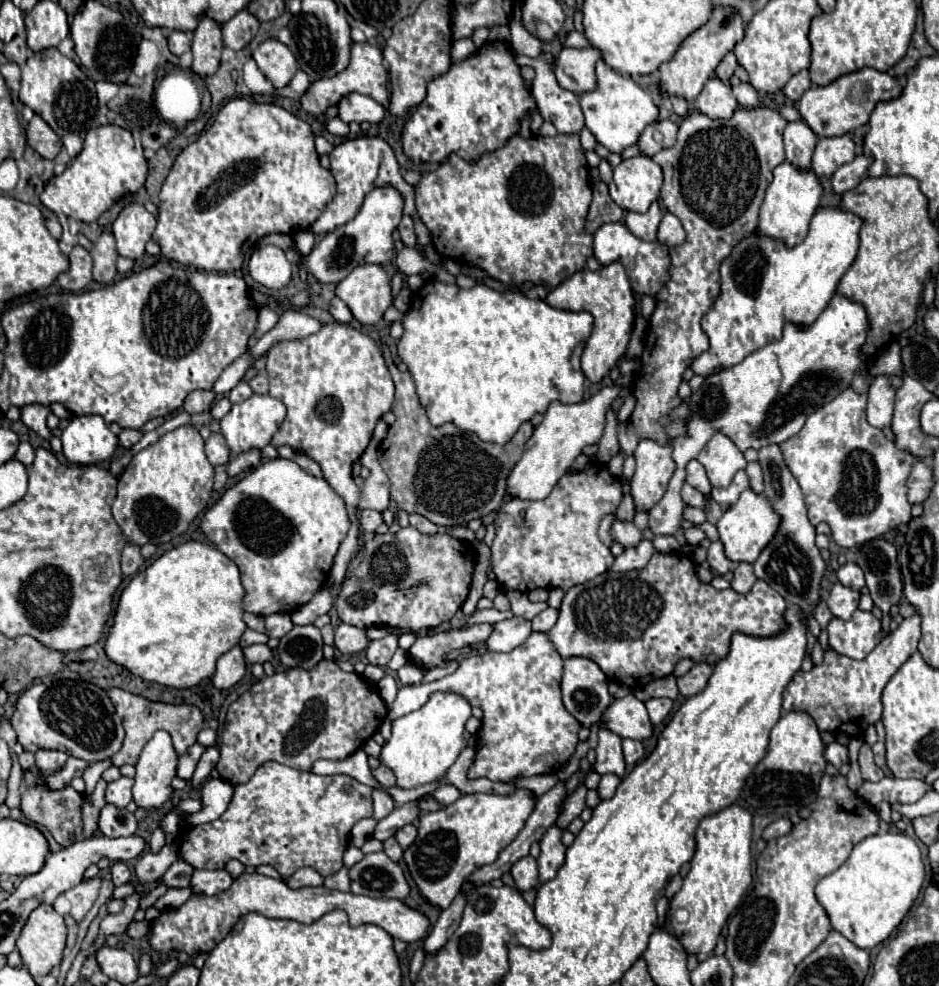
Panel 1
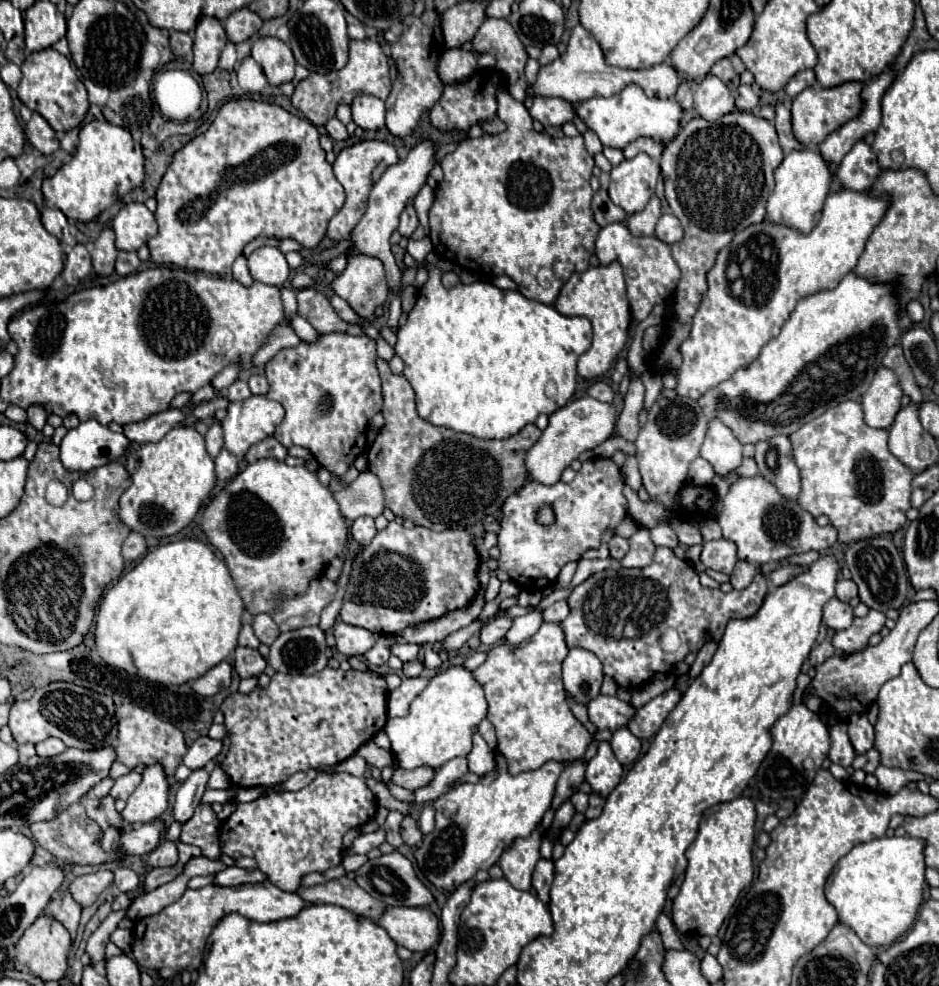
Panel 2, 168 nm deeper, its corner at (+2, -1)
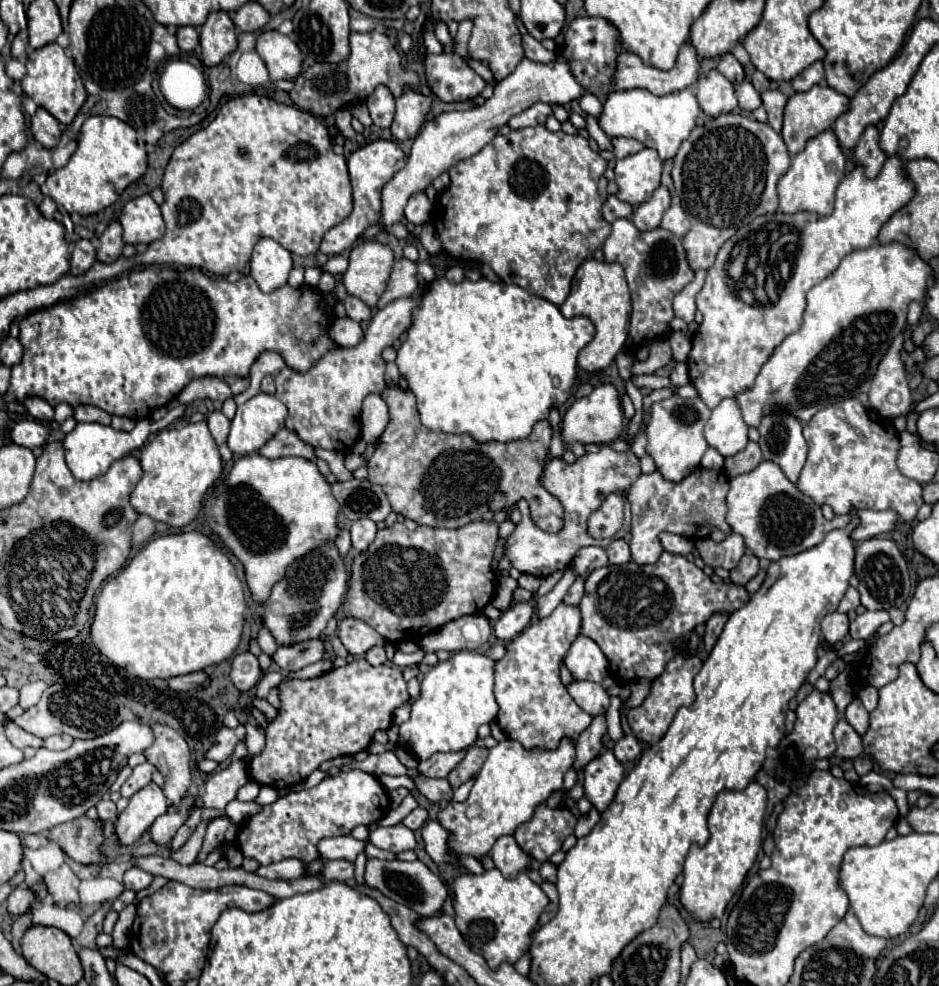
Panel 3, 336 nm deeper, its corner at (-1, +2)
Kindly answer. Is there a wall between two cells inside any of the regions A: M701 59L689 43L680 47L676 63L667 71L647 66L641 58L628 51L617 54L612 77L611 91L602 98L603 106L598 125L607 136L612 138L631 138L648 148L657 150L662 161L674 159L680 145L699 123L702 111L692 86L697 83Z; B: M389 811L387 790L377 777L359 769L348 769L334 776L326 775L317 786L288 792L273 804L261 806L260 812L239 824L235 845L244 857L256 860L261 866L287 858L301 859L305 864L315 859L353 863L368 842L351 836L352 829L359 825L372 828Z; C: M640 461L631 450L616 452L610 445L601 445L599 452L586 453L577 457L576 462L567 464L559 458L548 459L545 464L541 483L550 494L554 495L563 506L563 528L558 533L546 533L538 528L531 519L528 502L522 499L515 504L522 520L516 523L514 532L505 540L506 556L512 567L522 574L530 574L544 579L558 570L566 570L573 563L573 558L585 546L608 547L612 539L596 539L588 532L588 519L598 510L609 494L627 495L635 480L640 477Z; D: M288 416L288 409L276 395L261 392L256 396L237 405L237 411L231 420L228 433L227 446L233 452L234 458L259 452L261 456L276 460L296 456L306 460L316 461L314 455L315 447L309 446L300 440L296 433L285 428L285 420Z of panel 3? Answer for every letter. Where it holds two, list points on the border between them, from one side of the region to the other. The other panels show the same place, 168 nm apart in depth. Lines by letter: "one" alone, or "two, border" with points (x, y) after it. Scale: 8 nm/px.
A: two, border (691, 88), (674, 90), (664, 95), (656, 95), (641, 87), (611, 91)
B: two, border (350, 835), (343, 834), (324, 837), (317, 844), (317, 852), (322, 858)
C: one
D: two, border (284, 428), (279, 429), (257, 451)

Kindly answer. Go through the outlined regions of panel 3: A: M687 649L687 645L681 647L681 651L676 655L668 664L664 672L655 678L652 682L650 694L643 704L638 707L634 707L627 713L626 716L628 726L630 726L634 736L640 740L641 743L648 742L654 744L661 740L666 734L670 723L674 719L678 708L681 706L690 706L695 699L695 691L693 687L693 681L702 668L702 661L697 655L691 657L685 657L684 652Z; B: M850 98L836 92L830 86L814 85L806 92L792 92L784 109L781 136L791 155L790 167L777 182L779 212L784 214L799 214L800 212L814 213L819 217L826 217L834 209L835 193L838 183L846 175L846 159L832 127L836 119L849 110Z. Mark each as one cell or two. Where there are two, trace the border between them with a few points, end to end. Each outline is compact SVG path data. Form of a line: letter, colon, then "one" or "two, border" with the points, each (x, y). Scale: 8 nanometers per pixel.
A: one
B: two, border (831, 129), (826, 129), (812, 137), (791, 157)

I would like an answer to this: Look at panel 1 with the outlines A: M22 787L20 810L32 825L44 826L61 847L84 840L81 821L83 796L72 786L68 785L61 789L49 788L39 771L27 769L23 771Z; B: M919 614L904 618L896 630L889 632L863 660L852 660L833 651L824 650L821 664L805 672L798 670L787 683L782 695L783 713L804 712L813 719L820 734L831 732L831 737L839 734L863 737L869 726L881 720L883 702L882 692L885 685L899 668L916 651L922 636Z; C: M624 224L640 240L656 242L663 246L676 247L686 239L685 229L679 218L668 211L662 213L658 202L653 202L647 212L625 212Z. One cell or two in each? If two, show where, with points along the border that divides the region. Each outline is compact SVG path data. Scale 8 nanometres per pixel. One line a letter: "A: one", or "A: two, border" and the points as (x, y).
A: one
B: one
C: two, border (663, 213), (656, 231), (657, 240)

